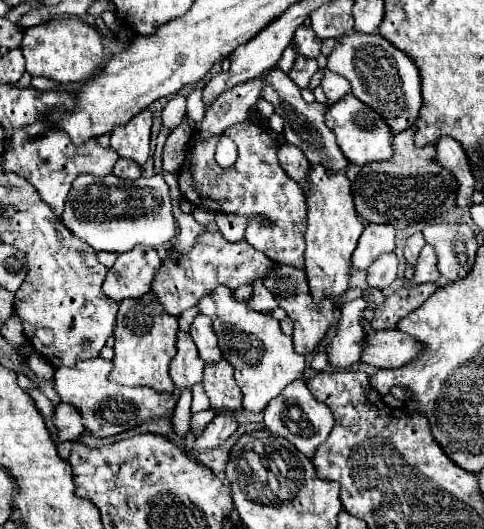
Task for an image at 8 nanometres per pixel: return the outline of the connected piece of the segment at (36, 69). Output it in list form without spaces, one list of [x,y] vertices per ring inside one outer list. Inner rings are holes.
[[[53,18],[41,26],[27,28],[23,32],[21,52],[25,56],[25,70],[31,76],[43,76],[59,84],[83,84],[105,64],[105,50],[97,28],[79,18]]]

